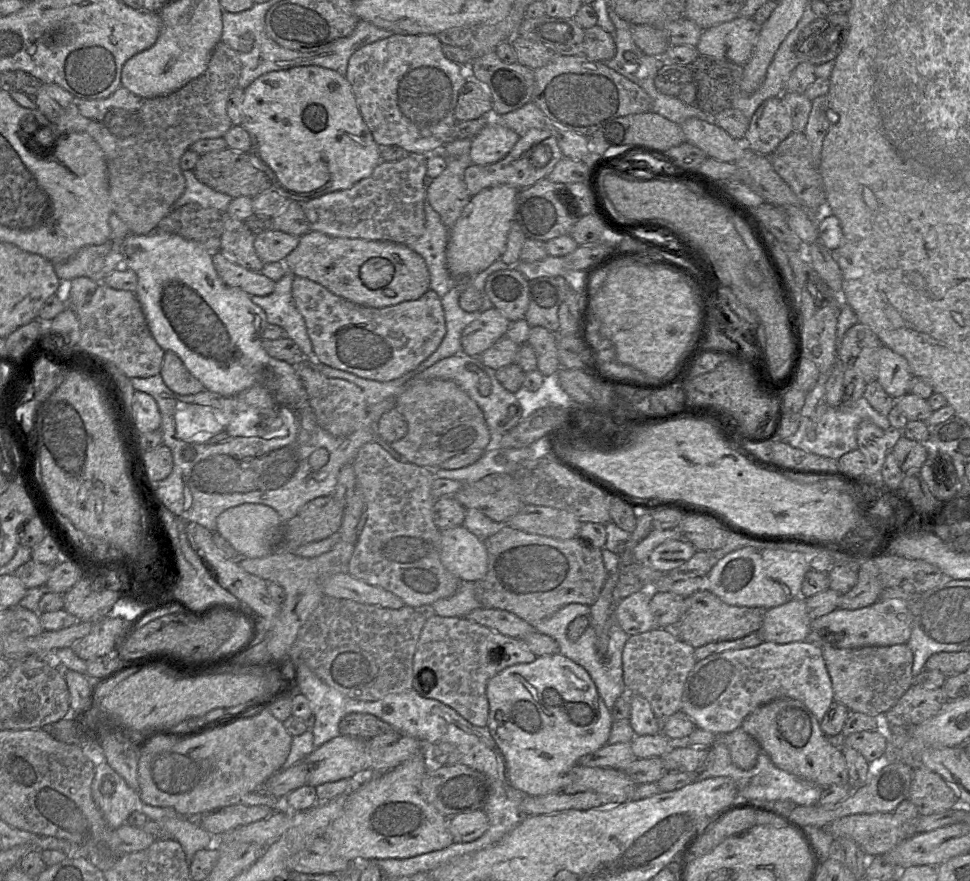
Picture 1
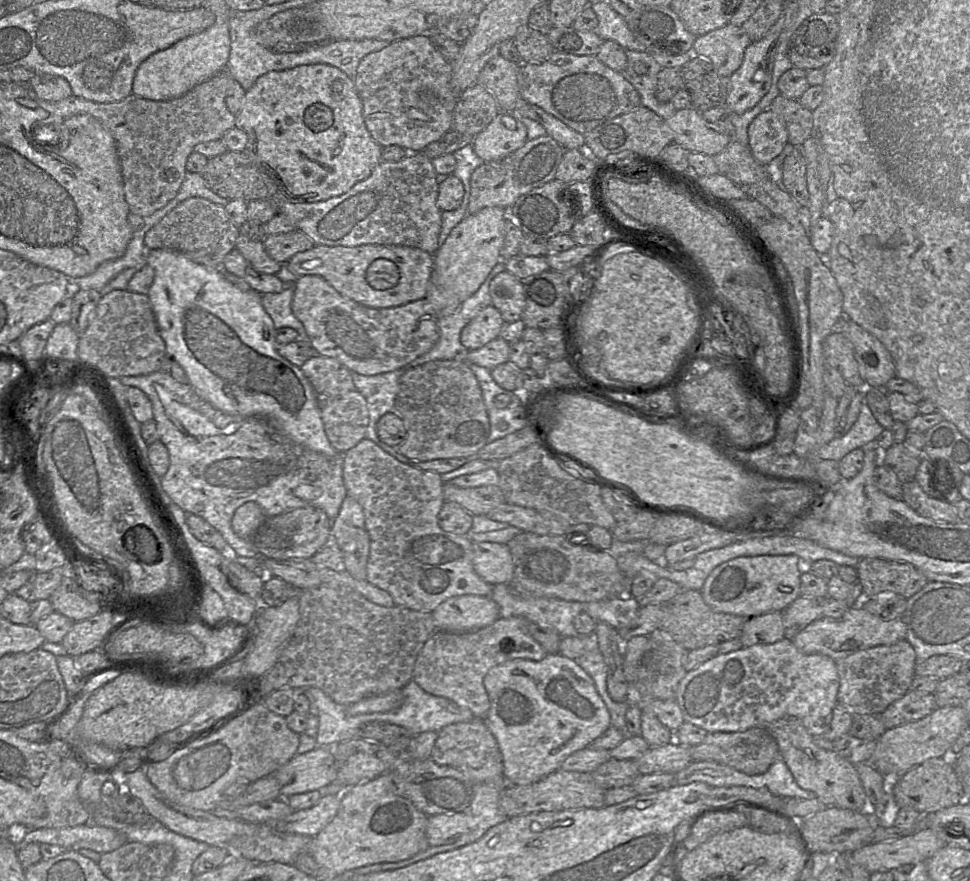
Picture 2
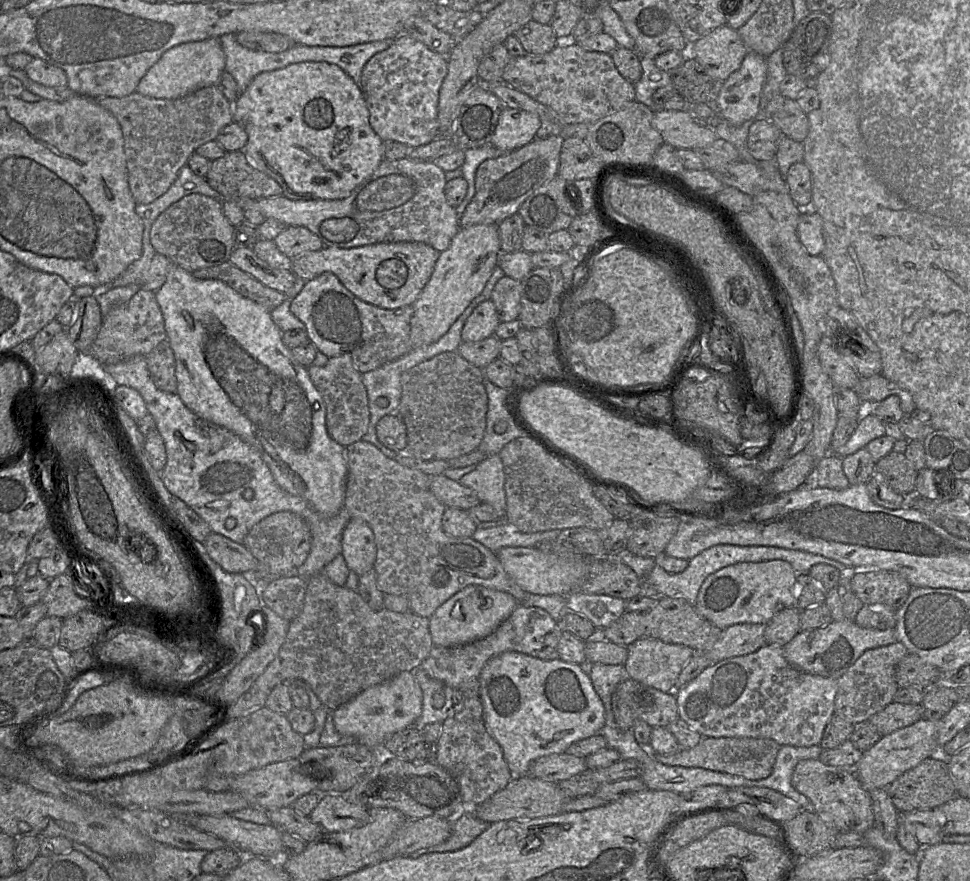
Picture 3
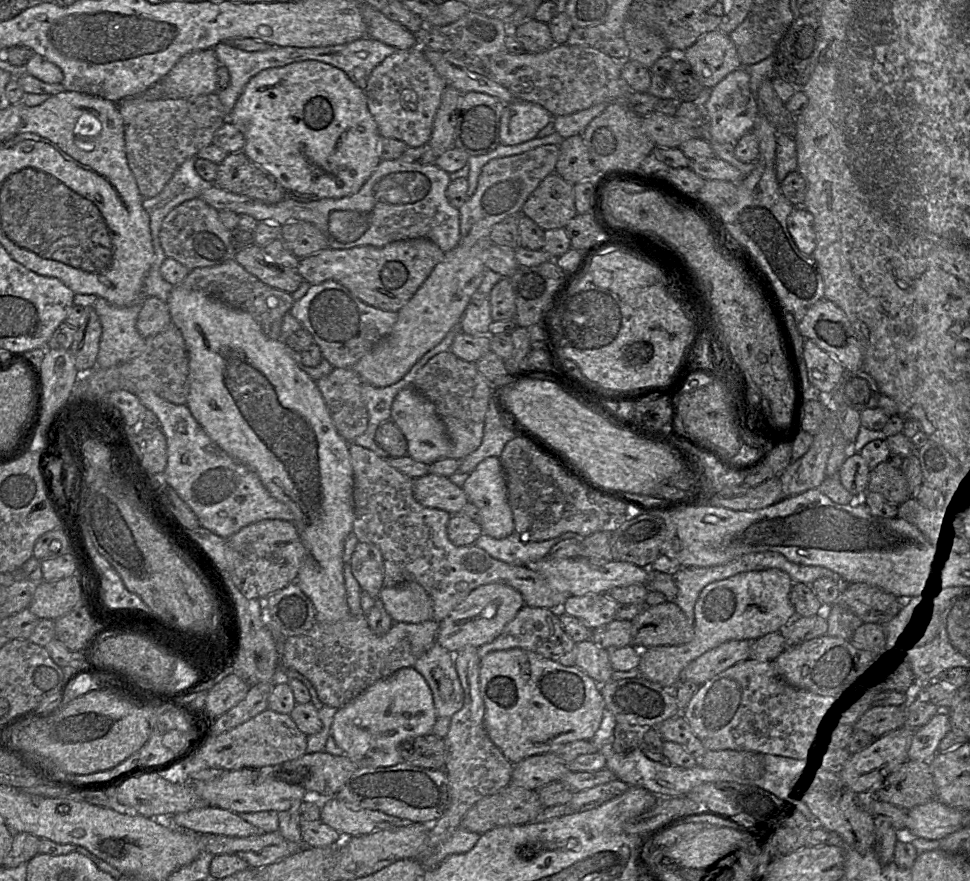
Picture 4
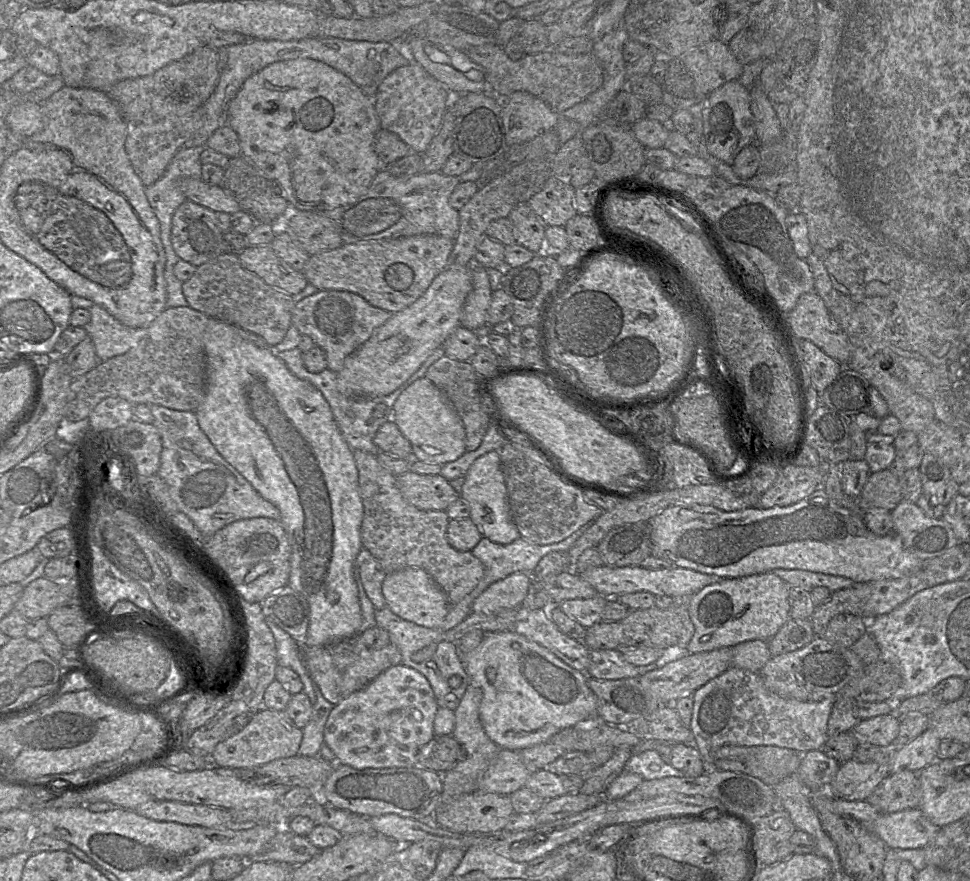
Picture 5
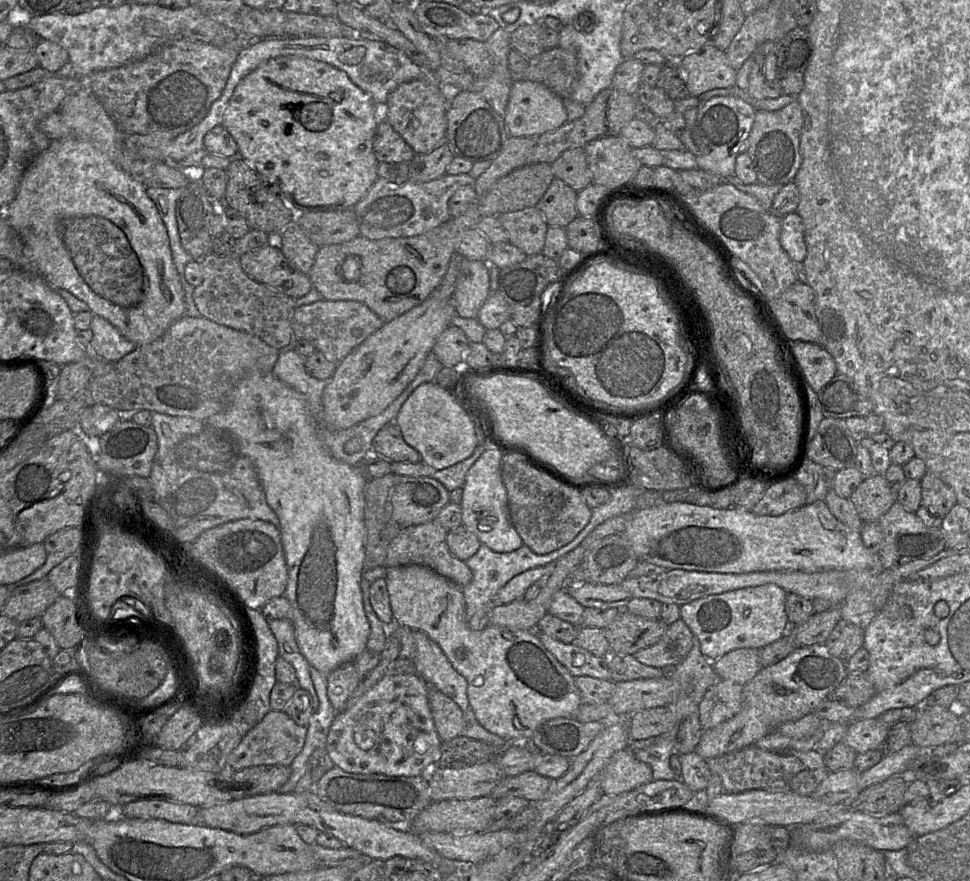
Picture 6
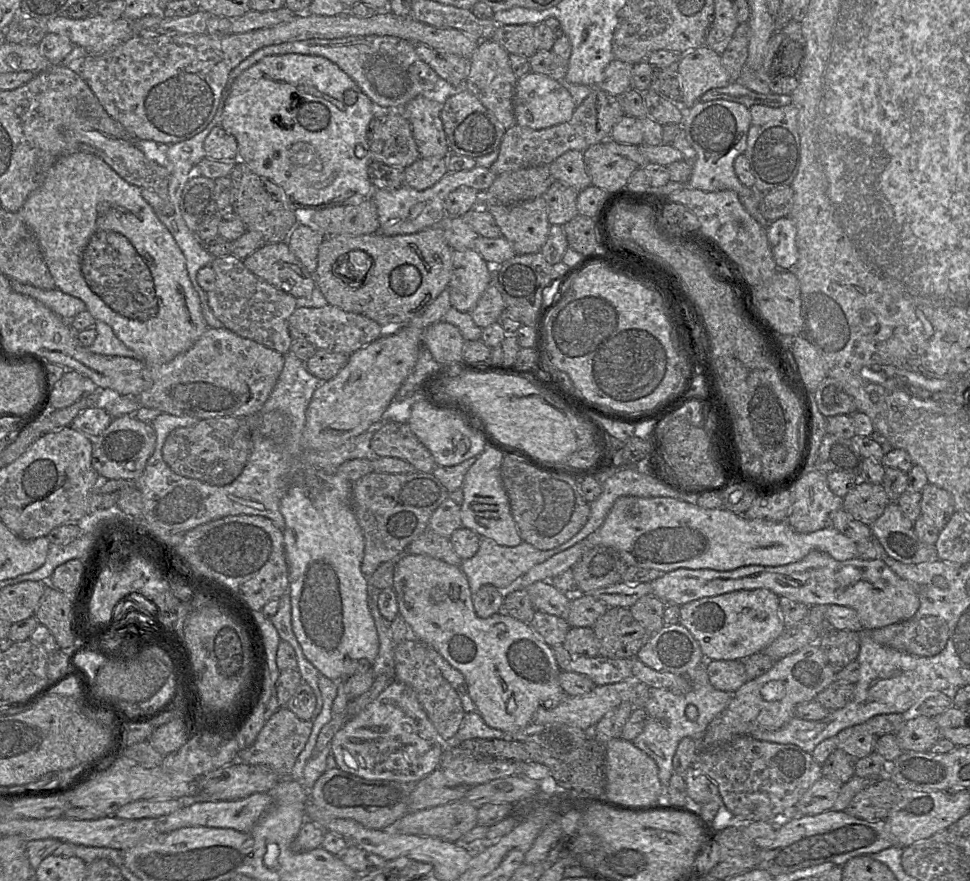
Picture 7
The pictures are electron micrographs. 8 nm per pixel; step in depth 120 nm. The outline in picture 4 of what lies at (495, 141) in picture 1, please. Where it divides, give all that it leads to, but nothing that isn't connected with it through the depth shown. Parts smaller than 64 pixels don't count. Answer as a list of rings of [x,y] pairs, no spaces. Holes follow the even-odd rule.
[[[526,101],[505,103],[499,129],[501,145],[513,146],[535,139],[551,121],[552,115],[538,104]]]

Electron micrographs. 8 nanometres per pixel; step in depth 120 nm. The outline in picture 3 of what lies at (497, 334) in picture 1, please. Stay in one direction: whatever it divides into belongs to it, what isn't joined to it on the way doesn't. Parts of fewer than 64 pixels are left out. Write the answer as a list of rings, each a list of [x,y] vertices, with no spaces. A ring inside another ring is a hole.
[[[491,299],[481,302],[467,318],[462,328],[463,342],[476,342],[495,334],[500,321]]]

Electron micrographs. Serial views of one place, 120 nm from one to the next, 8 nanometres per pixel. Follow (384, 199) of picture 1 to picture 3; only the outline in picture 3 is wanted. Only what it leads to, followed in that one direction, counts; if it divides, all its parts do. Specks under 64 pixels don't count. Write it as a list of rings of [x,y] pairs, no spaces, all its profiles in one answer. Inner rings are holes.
[[[412,158],[383,159],[376,171],[358,185],[352,193],[339,200],[291,200],[285,196],[265,199],[234,199],[243,210],[258,210],[266,219],[275,219],[286,226],[300,226],[317,235],[325,247],[355,248],[383,242],[418,242],[430,245],[439,252],[446,250],[460,229],[456,209],[445,198],[444,171],[434,162],[422,162]]]

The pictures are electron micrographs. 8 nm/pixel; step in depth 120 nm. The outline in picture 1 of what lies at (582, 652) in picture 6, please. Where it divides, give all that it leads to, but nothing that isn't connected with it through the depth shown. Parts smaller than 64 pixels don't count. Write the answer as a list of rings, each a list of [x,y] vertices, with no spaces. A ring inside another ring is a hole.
[[[434,614],[426,621],[418,640],[413,659],[413,689],[424,698],[438,700],[451,707],[471,724],[487,727],[490,710],[486,694],[488,681],[507,667],[531,663],[537,657],[522,639],[501,634],[464,617]]]

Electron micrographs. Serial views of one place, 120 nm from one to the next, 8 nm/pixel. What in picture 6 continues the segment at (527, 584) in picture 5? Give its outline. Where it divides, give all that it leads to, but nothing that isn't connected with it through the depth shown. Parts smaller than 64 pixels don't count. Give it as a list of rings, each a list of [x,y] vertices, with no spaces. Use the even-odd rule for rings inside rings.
[[[554,562],[543,567],[529,569],[513,577],[504,585],[495,596],[493,604],[509,604],[517,599],[521,599],[526,590],[538,580],[545,580],[551,575],[554,569]]]

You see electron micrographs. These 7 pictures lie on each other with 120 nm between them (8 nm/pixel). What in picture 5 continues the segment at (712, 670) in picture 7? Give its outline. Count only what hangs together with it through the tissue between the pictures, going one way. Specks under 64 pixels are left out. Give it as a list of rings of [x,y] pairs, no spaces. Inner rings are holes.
[[[762,640],[747,641],[732,647],[730,667],[760,673],[770,658],[768,642]]]

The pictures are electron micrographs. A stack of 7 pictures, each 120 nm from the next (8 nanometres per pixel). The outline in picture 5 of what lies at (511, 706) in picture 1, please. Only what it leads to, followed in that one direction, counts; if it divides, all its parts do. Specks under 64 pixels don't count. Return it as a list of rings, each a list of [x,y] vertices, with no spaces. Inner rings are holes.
[[[498,631],[498,632],[484,632],[484,636],[480,645],[474,650],[461,654],[461,661],[471,679],[471,683],[478,687],[482,692],[482,698],[479,706],[479,717],[482,727],[486,735],[493,741],[500,749],[508,749],[512,751],[521,751],[525,748],[549,742],[550,739],[559,731],[577,725],[580,722],[586,722],[597,715],[597,697],[587,684],[588,676],[576,669],[571,668],[555,654],[540,644],[527,639],[514,631]]]

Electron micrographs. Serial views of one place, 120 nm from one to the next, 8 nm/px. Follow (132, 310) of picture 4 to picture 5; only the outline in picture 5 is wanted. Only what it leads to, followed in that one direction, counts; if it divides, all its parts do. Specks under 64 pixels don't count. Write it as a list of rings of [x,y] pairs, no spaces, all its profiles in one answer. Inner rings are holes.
[[[71,295],[71,304],[73,309],[84,308],[91,313],[91,320],[87,327],[89,336],[94,343],[95,352],[98,357],[98,363],[107,361],[115,356],[123,355],[132,348],[136,347],[140,340],[146,335],[147,328],[132,328],[119,322],[106,309],[93,301],[77,296]]]

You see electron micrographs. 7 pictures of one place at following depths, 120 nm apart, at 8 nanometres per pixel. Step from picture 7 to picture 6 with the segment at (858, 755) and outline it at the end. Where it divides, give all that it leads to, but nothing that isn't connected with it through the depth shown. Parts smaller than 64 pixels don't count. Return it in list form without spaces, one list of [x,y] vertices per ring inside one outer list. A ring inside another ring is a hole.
[[[879,718],[850,722],[843,741],[857,754],[879,750],[887,739],[890,728]]]

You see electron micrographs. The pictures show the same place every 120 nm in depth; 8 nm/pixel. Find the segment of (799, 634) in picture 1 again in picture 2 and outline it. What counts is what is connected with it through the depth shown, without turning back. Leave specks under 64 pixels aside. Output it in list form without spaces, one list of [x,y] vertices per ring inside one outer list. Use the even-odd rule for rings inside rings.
[[[769,612],[746,619],[740,640],[743,647],[772,644],[785,638],[782,612]]]

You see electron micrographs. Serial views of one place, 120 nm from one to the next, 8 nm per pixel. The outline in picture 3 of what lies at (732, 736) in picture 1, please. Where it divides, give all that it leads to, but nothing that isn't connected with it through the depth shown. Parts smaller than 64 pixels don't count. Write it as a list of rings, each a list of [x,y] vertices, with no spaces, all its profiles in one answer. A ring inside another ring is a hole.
[[[703,737],[691,749],[681,749],[667,755],[653,755],[656,760],[669,766],[700,767],[742,776],[749,780],[760,780],[772,773],[780,747],[779,743],[769,738]]]

